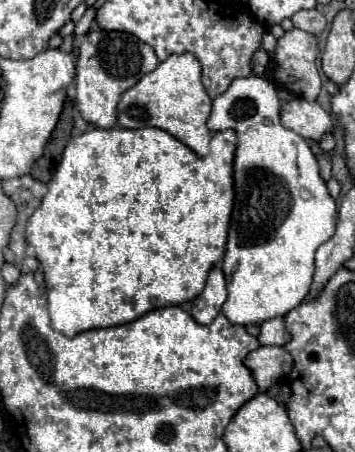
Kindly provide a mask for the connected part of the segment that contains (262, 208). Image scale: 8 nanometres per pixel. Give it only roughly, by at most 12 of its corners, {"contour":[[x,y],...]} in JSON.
{"contour":[[252,74],[216,98],[234,130],[222,260],[230,324],[310,290],[336,200]]}

